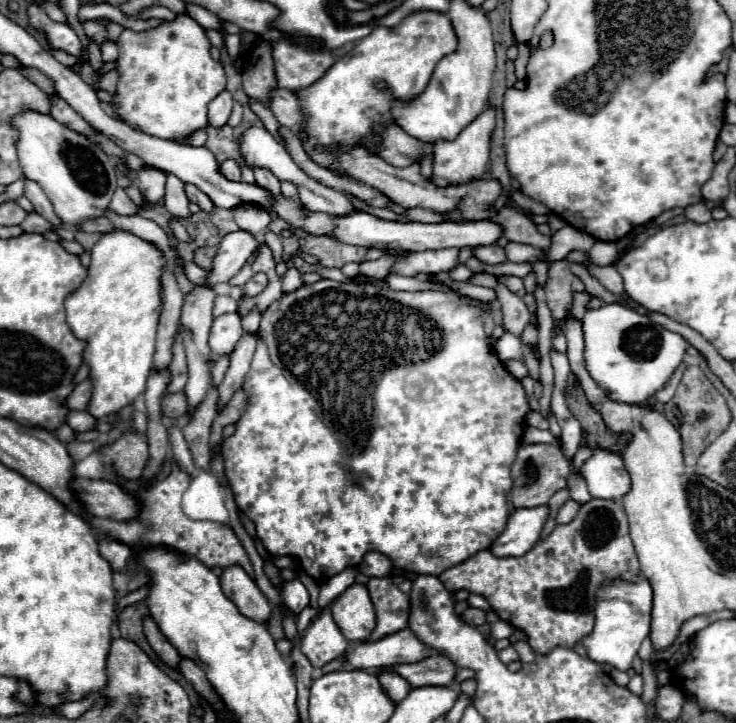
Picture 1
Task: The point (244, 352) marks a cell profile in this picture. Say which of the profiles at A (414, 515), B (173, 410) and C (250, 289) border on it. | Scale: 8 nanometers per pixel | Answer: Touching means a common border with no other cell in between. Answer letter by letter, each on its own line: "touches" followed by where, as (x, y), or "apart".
A: touches (251, 360)
B: apart
C: apart

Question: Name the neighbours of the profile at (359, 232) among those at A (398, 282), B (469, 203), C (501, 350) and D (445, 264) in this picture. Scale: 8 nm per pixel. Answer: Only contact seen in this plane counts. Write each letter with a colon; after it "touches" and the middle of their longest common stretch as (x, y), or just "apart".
A: apart
B: touches (477, 220)
C: apart
D: touches (433, 249)

